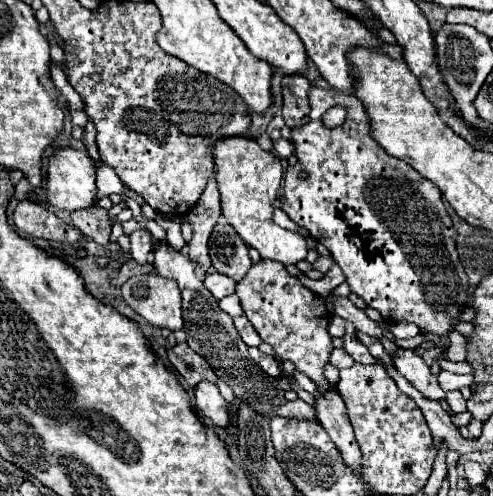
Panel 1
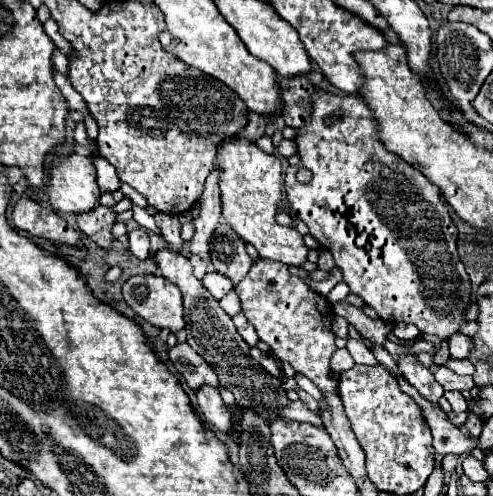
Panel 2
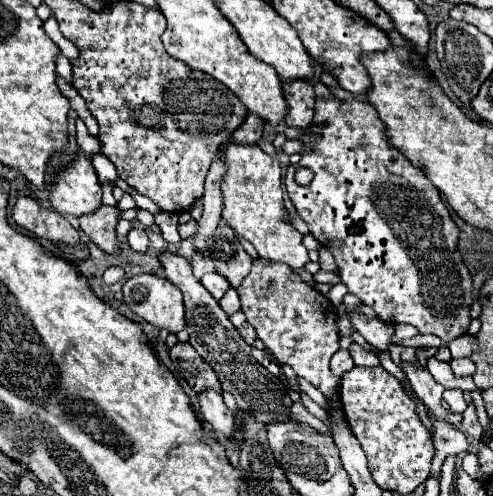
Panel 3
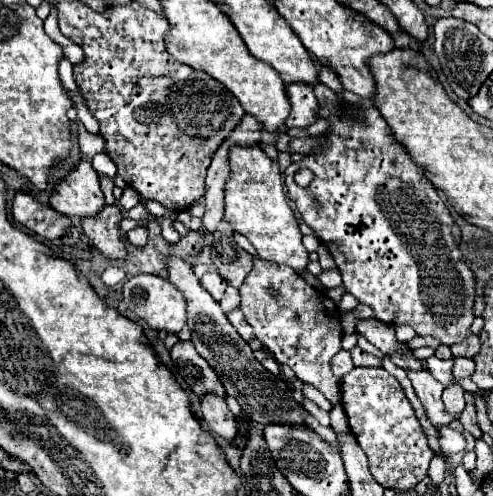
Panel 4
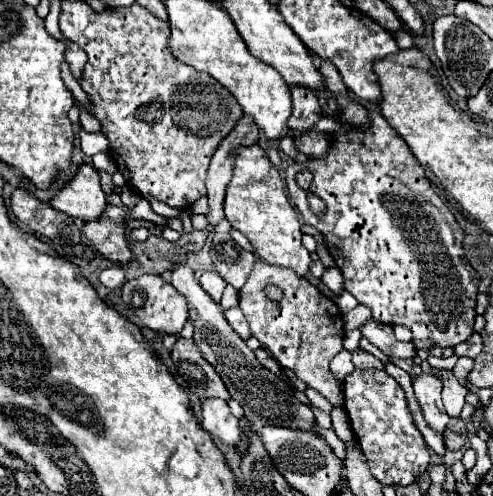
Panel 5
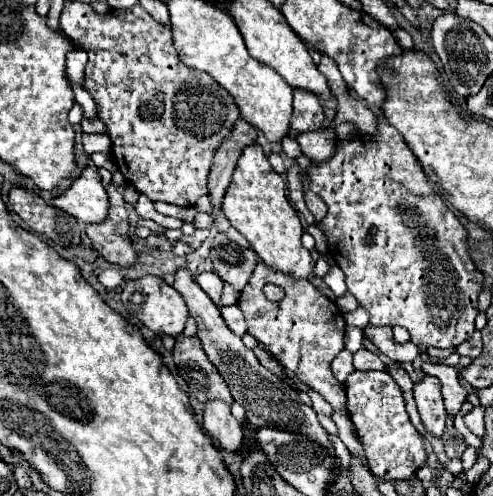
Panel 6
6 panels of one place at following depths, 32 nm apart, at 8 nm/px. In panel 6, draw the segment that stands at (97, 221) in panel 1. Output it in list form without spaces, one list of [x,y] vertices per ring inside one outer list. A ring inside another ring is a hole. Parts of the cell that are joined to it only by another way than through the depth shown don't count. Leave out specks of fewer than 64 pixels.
[[[112,206],[108,218],[100,224],[86,226],[86,234],[100,256],[120,268],[132,268],[138,262],[138,252],[130,236],[130,220],[126,208]]]

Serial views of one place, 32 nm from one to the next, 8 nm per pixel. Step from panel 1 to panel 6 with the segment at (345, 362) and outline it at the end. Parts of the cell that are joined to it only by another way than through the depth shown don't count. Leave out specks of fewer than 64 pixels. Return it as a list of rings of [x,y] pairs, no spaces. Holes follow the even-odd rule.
[[[342,350],[342,352],[334,358],[334,362],[332,362],[332,372],[334,372],[336,380],[344,384],[344,380],[354,372],[354,366],[352,366],[352,352]]]

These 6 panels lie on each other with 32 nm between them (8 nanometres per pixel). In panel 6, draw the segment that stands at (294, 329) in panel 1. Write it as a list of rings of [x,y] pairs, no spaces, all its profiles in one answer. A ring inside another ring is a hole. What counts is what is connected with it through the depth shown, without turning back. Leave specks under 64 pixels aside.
[[[258,262],[250,282],[240,292],[238,306],[248,322],[248,332],[260,342],[260,346],[272,352],[272,356],[284,368],[292,370],[304,384],[316,390],[328,404],[332,404],[336,412],[348,416],[346,390],[332,376],[330,368],[336,354],[344,350],[344,332],[346,332],[342,310],[334,302],[330,302],[324,294],[320,294],[312,282],[294,280],[292,276],[276,272],[268,268],[264,262]],[[268,282],[284,288],[286,298],[280,302],[270,302],[262,292],[264,284]]]

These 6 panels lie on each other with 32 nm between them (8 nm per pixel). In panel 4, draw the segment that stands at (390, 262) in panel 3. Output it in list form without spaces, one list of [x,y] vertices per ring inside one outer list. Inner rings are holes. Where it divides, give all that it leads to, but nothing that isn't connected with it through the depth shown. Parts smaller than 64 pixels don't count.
[[[374,104],[354,106],[362,112],[360,120],[346,118],[342,106],[320,106],[320,118],[330,120],[331,128],[322,136],[322,152],[310,154],[302,162],[286,168],[284,182],[288,198],[296,204],[302,220],[334,256],[346,292],[356,296],[358,302],[370,306],[376,320],[394,326],[408,324],[414,328],[416,336],[434,336],[440,344],[452,346],[472,334],[470,326],[474,320],[472,308],[476,298],[476,278],[468,264],[464,264],[460,252],[460,228],[436,188],[424,178],[424,170],[416,166],[404,146],[392,136],[392,130],[380,116],[378,108]],[[302,166],[314,172],[314,180],[308,188],[300,188],[294,182],[294,174]]]

